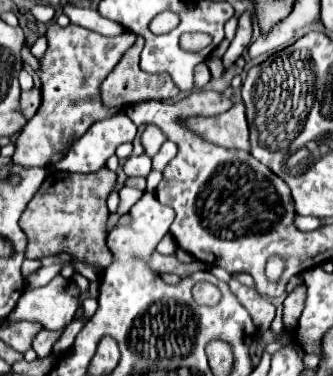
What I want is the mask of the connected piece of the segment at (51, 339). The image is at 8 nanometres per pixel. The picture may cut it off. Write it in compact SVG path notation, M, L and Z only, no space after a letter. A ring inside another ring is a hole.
M46 329L38 331L38 335L36 335L32 341L32 348L38 358L45 358L52 353L52 347L63 331L64 329L60 331L48 331Z

